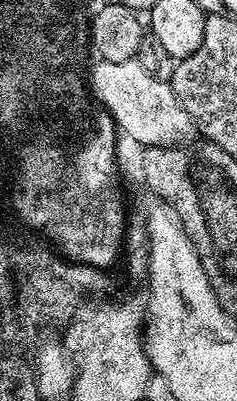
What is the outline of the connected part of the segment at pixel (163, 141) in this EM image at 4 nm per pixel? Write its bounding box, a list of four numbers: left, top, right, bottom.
[90,59,193,148]

